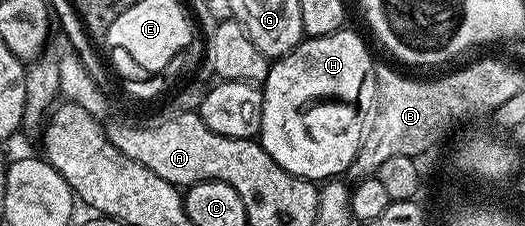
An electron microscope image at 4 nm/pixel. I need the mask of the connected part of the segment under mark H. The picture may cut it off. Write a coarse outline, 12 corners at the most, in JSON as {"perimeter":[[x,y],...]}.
{"perimeter":[[350,29],[302,38],[261,87],[259,142],[287,173],[349,170],[376,100]]}

